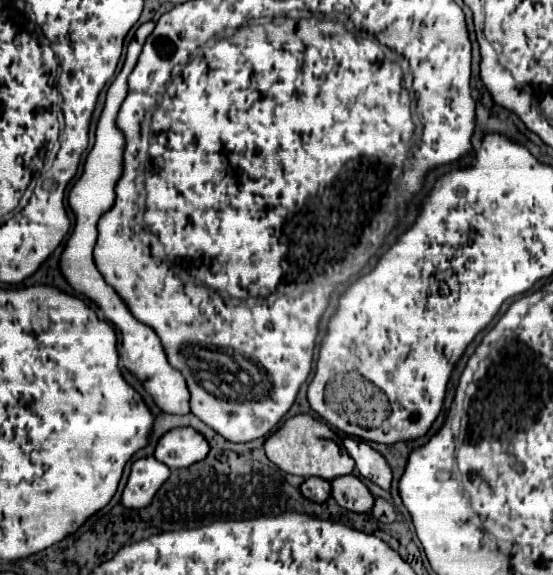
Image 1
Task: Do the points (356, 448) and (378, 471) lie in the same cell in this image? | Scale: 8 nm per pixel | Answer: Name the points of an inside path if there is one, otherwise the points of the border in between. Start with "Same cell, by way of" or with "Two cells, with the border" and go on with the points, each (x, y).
Same cell, by way of (357, 455)

